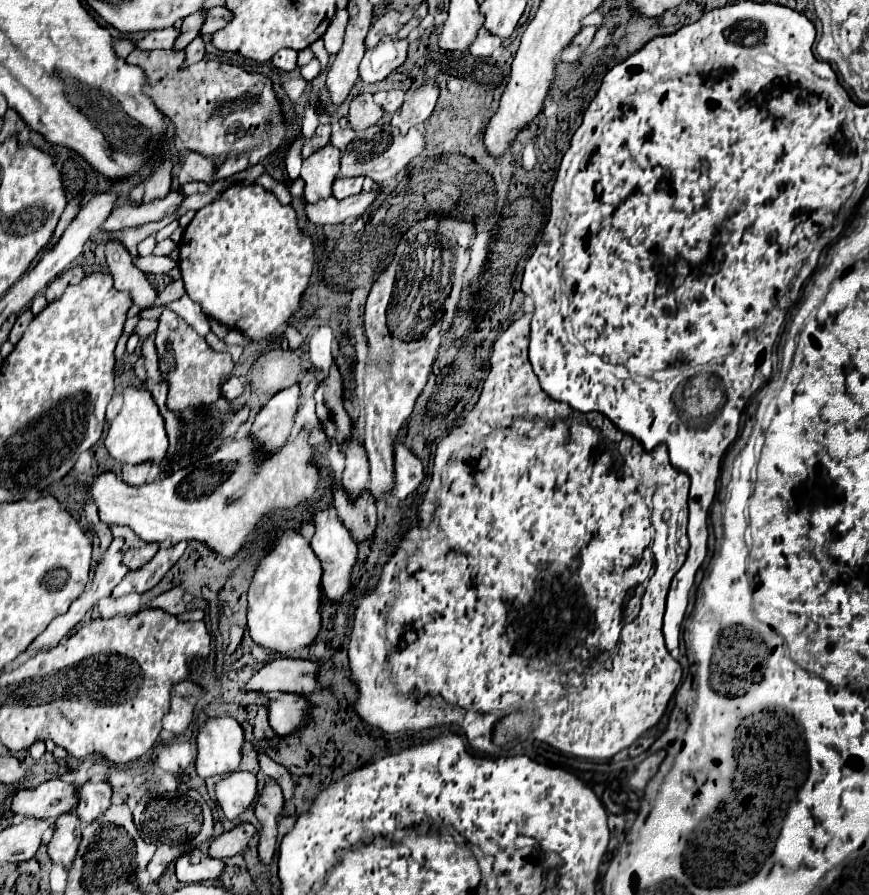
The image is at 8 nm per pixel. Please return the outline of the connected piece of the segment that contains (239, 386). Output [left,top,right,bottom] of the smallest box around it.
[220,377,244,401]

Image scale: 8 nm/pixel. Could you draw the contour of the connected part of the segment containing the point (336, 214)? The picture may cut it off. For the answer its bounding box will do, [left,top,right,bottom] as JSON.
[304,191,378,225]

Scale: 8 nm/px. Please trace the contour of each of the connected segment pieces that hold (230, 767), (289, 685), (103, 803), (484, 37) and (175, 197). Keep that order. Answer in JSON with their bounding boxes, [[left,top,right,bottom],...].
[[196,717,244,779],[250,657,318,693],[74,781,112,823],[470,27,502,57],[102,191,180,233]]

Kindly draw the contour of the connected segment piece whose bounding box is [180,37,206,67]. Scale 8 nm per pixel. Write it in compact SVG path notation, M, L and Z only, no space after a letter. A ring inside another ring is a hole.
M196 37L186 49L184 49L184 63L180 67L190 67L192 63L200 61L204 57L204 47L206 43L202 41L202 37Z

